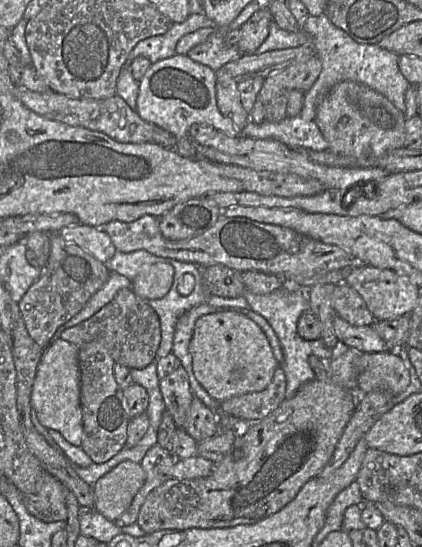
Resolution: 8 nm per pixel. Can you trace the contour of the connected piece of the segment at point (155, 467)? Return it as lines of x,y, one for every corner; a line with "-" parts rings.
154,445
147,451
140,463
146,473
145,483
135,495
129,508
115,521
118,527
122,528
137,521
148,495
171,478
176,459
172,452
159,445

